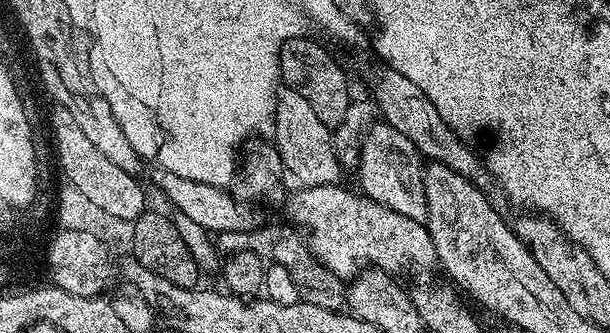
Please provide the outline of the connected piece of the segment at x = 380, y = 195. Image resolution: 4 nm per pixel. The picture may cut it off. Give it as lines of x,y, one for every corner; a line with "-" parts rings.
379,119
367,126
362,141
359,142
359,185
364,197
372,197
377,203
397,211
397,215
426,218
425,187
423,186
424,158
386,121

